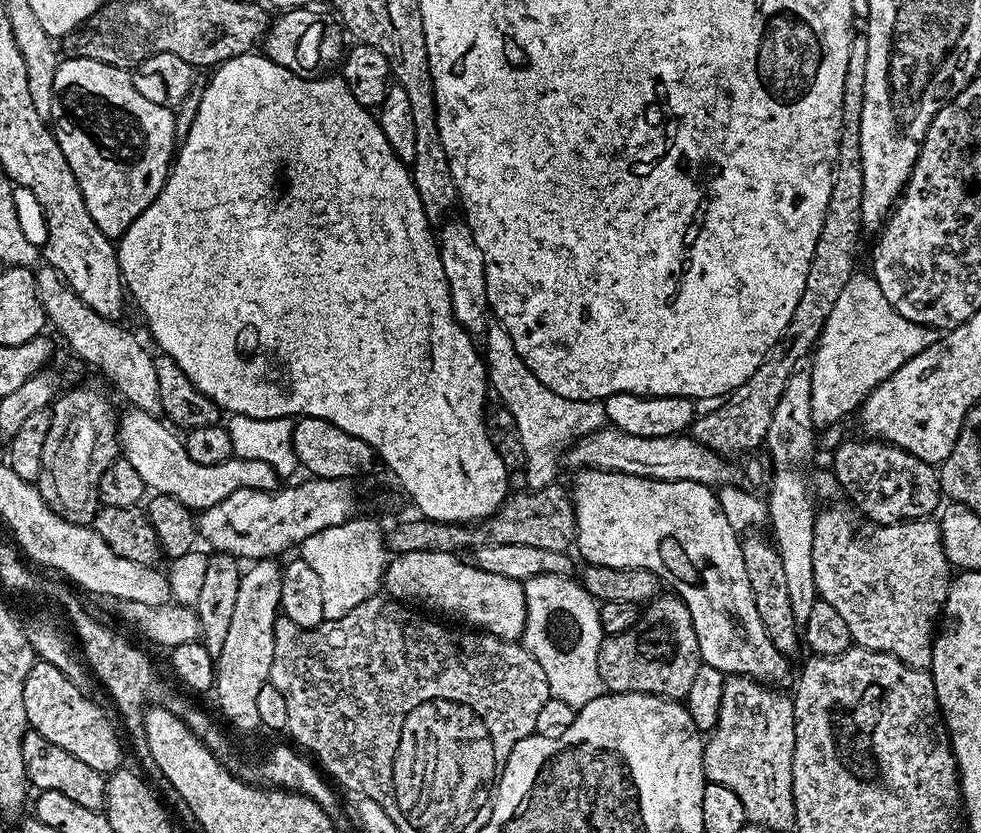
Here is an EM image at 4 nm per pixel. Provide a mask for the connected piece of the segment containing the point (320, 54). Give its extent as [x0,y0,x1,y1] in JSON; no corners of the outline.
[262,7,346,78]

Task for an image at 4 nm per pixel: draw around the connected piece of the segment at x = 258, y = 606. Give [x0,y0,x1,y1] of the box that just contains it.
[214,559,282,732]

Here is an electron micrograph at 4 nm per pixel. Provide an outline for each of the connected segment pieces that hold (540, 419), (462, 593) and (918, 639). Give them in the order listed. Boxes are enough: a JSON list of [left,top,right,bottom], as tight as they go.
[[482,318,607,491],[383,552,526,641],[814,508,950,669]]

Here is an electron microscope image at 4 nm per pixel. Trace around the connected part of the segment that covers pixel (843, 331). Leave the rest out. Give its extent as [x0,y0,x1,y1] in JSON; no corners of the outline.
[810,270,938,425]

